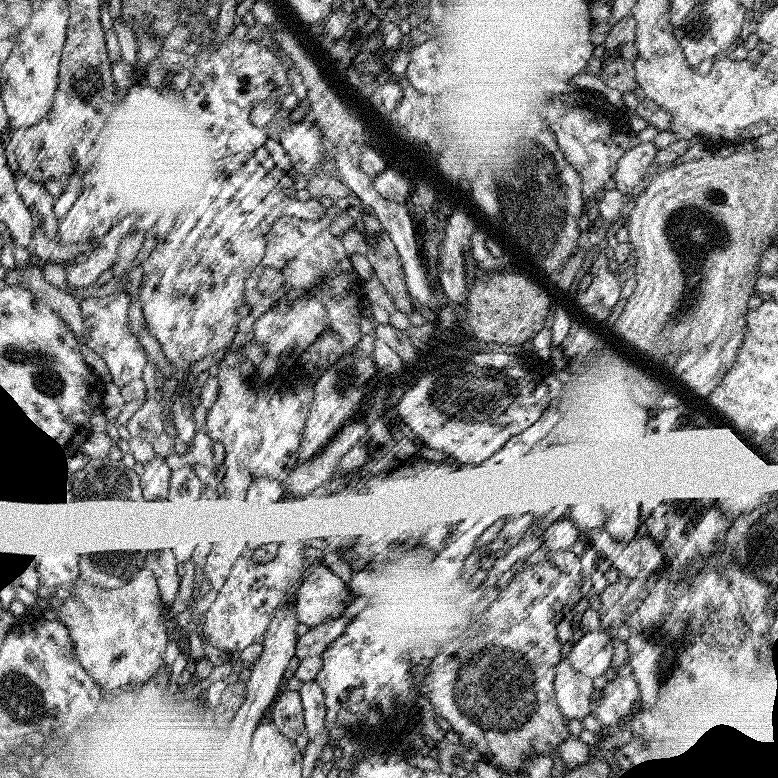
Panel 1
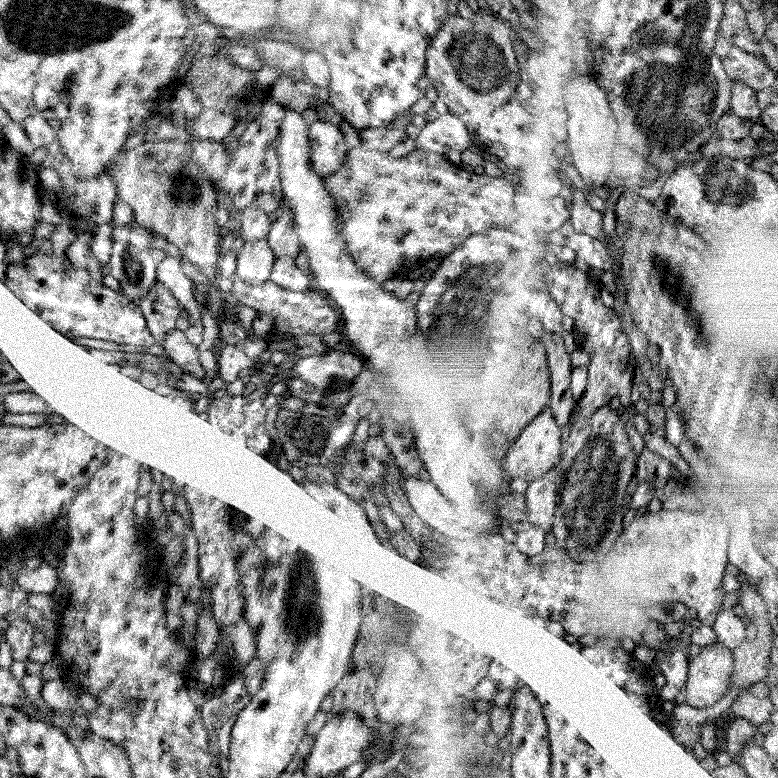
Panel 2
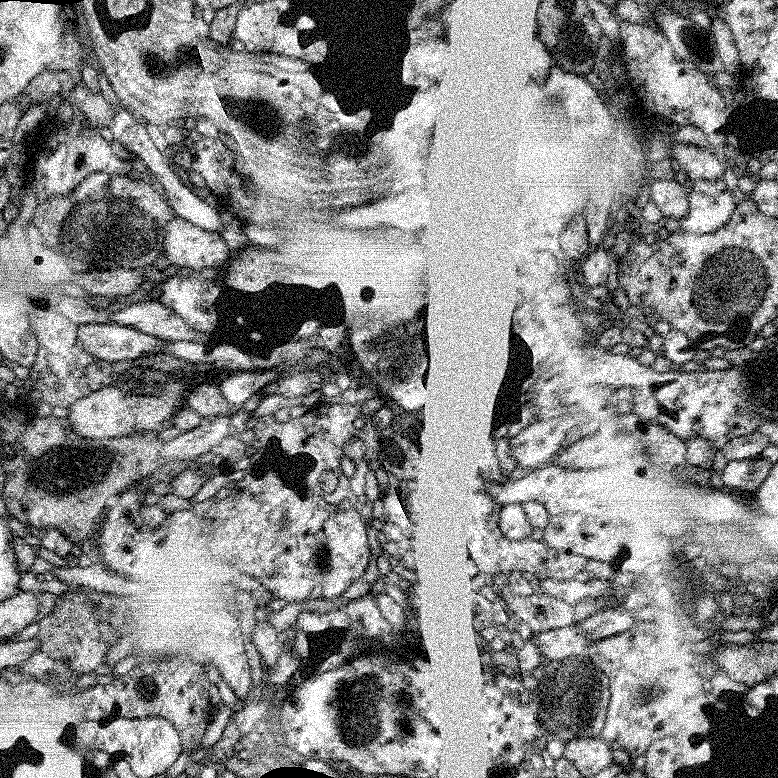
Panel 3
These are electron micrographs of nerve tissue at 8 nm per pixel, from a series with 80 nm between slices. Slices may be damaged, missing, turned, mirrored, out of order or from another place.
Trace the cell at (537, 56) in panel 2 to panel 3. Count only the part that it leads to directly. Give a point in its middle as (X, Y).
(672, 198)

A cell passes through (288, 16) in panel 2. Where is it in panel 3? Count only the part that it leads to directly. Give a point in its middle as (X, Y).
(749, 474)

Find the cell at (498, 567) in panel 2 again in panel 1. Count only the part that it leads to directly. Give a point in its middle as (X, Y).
(417, 122)

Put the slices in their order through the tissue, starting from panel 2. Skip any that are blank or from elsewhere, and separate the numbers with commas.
2, 1, 3

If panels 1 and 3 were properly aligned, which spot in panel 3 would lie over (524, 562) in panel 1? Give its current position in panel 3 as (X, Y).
(619, 297)

